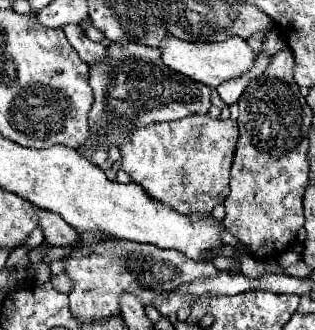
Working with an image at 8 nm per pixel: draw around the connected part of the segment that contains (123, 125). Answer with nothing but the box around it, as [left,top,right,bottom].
[79,42,209,156]

